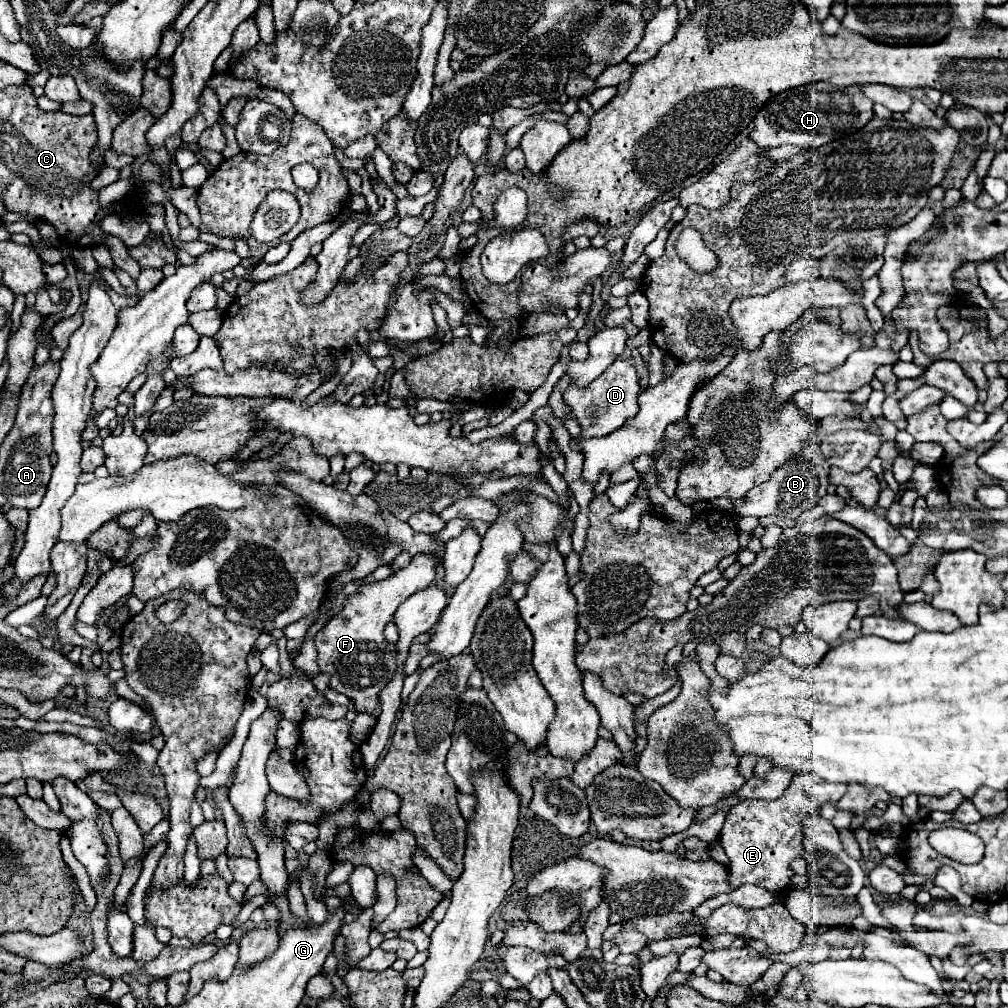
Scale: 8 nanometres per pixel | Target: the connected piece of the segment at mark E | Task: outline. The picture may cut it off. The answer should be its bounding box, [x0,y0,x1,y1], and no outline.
[719,775,847,893]

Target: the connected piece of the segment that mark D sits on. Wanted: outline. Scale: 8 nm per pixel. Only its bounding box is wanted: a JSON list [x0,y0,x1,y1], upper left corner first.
[563,361,641,437]

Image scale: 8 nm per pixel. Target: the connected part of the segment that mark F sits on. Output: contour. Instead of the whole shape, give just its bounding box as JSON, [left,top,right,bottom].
[315,553,437,717]

